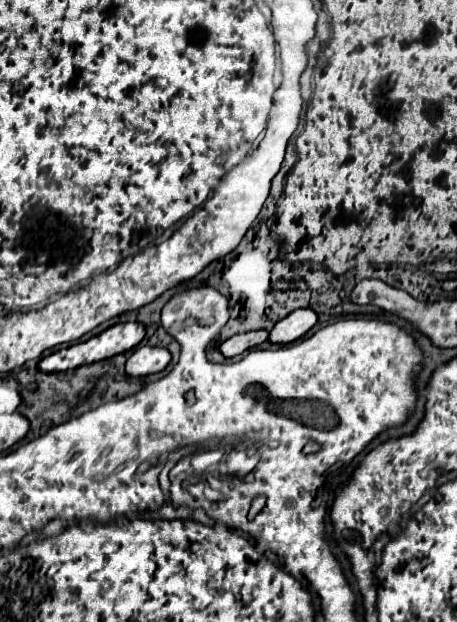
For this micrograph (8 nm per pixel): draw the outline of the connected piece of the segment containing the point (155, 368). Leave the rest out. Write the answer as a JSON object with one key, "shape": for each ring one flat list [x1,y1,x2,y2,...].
{"shape":[[143,345,131,353,131,357,125,363,125,371,133,377,143,377,143,375,163,371,169,365,169,361,171,361,171,355,167,349]]}

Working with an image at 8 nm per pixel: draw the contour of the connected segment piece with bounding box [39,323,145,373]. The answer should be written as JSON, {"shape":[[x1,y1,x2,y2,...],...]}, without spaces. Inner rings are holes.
{"shape":[[119,323,83,343,51,353,49,357,39,361,39,369,47,373,77,369,81,365,103,361,107,357,131,351,137,343,141,343,143,337,145,327,141,323]]}

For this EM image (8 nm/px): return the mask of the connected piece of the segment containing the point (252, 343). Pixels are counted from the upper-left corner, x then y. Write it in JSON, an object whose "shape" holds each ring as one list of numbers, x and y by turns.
{"shape":[[249,331,249,333,239,333,239,335,233,335,229,339,225,339,221,345,219,345,219,351,231,359,231,357,237,357,241,353,245,353,247,349,253,349,261,343,267,341,267,331]]}

